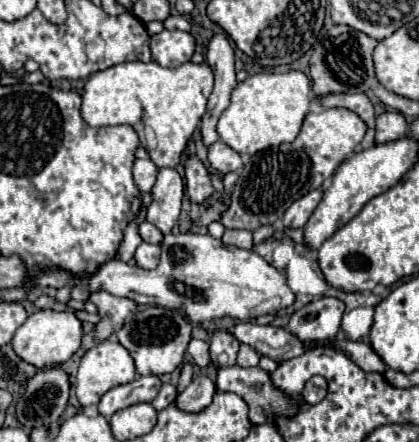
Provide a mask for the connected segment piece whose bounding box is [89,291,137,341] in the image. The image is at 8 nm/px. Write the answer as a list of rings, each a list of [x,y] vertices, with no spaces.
[[[105,291],[91,293],[89,301],[93,301],[97,305],[99,315],[101,315],[101,323],[95,325],[95,339],[97,341],[107,341],[113,333],[117,333],[117,329],[125,323],[125,317],[137,307],[133,301],[123,299],[123,297],[115,297]]]

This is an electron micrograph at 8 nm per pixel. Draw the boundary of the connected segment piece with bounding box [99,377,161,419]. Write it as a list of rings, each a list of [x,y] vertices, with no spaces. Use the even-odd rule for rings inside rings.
[[[139,377],[131,383],[113,387],[101,397],[99,413],[109,419],[119,409],[131,407],[135,403],[143,403],[143,401],[153,401],[159,389],[161,389],[159,377]]]

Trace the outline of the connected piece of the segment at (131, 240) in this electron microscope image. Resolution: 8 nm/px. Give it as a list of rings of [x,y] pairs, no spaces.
[[[141,209],[139,217],[125,229],[125,239],[123,239],[123,243],[121,243],[121,247],[119,247],[119,253],[117,253],[117,257],[119,257],[121,261],[128,262],[129,259],[133,259],[133,255],[135,255],[139,243],[141,243],[141,237],[139,237],[139,233],[137,233],[137,225],[139,225],[143,219],[145,219],[145,209]]]

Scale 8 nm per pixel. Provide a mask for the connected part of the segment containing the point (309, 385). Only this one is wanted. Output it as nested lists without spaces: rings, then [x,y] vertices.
[[[321,375],[311,377],[311,379],[305,383],[301,395],[303,395],[303,399],[305,399],[309,405],[321,403],[321,401],[325,399],[325,395],[327,395],[327,381],[325,381]]]

